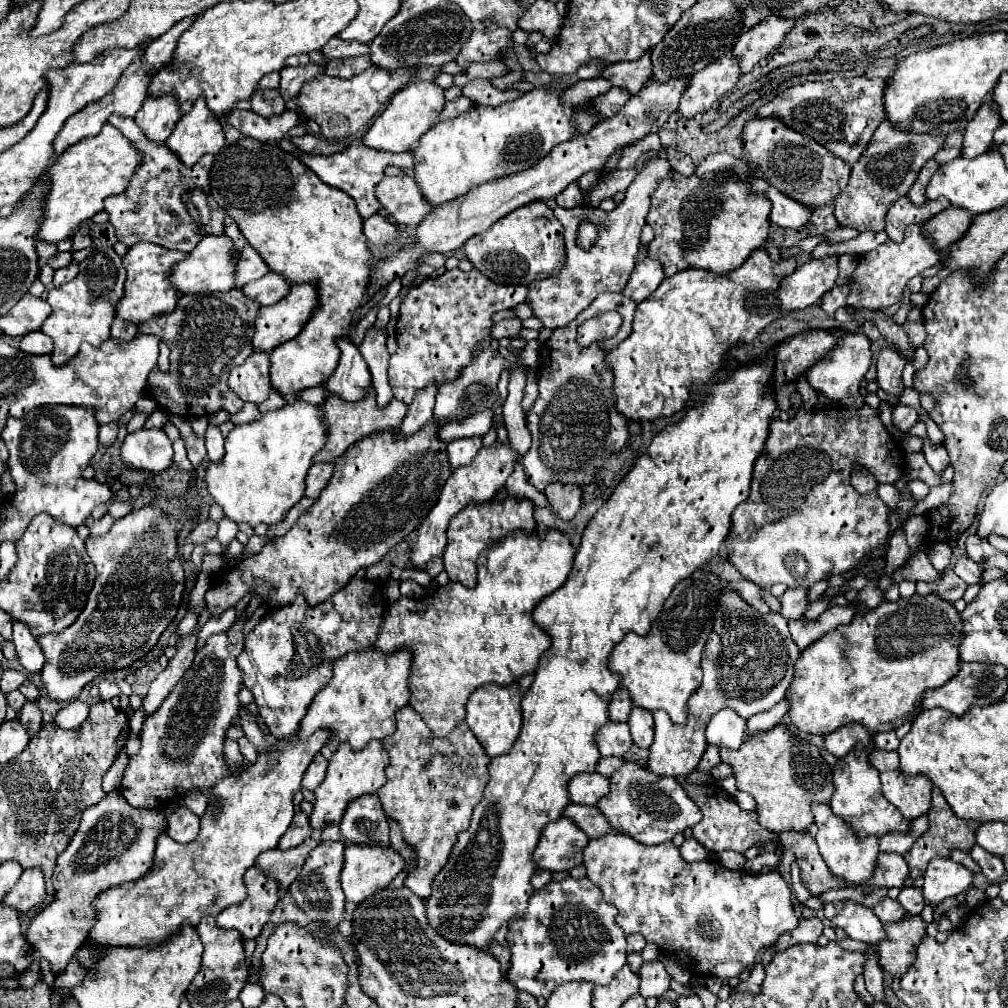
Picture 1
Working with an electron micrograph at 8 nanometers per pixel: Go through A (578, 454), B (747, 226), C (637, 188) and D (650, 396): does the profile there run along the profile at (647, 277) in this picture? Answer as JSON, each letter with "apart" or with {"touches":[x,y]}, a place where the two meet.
{"A":{"touches":[630,298]},"B":{"touches":[660,263]},"C":{"touches":[629,277]},"D":{"touches":[652,292]}}

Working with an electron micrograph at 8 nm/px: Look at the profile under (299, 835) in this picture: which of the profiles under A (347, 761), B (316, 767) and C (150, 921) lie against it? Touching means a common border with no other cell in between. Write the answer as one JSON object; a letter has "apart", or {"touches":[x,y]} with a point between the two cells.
{"A":{"touches":[310,824]},"B":"apart","C":{"touches":[287,829]}}

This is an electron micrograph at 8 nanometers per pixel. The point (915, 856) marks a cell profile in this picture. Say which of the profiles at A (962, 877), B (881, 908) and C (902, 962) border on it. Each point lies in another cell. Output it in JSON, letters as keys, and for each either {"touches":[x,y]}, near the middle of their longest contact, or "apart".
{"A":{"touches":[933,859]},"B":"apart","C":"apart"}

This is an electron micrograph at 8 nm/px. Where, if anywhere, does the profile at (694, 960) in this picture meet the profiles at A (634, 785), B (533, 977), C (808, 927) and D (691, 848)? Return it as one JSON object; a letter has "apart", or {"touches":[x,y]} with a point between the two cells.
{"A":{"touches":[643,843]},"B":{"touches":[608,903]},"C":{"touches":[794,928]},"D":{"touches":[689,861]}}

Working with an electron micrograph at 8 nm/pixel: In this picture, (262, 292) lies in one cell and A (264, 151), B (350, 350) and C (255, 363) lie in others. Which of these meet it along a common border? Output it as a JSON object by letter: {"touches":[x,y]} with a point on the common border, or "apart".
{"A":{"touches":[282,275]},"B":"apart","C":"apart"}

